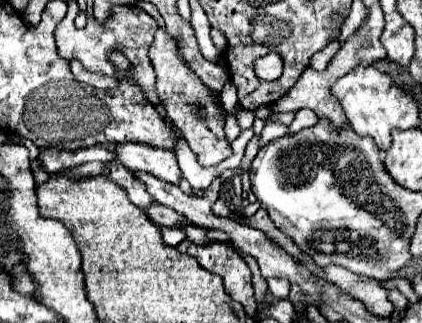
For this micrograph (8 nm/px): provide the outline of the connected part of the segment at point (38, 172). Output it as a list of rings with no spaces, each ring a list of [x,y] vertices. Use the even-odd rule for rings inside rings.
[[[20,140],[20,144],[24,144],[28,150],[30,150],[30,164],[31,169],[33,171],[33,175],[35,178],[36,185],[39,186],[48,180],[49,175],[45,172],[45,170],[40,166],[38,162],[38,152],[40,152],[41,148],[36,148],[30,140]]]

